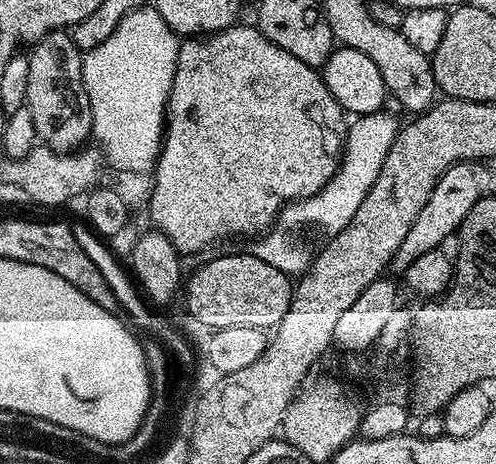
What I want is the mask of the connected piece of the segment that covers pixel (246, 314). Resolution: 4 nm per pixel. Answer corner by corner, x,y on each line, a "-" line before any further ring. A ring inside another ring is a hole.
253,254
247,256
219,256
216,260
211,260
208,264
203,264
191,277
189,275
185,280
185,290
187,286
187,312
186,315
197,322
205,322
211,327
223,328
233,326
255,327
264,330
274,329
275,325
281,322
281,318
285,314
285,310
289,310
291,305
291,294
293,291
292,281
281,270
277,270
277,266
269,266
269,262
265,262
261,258
257,258

